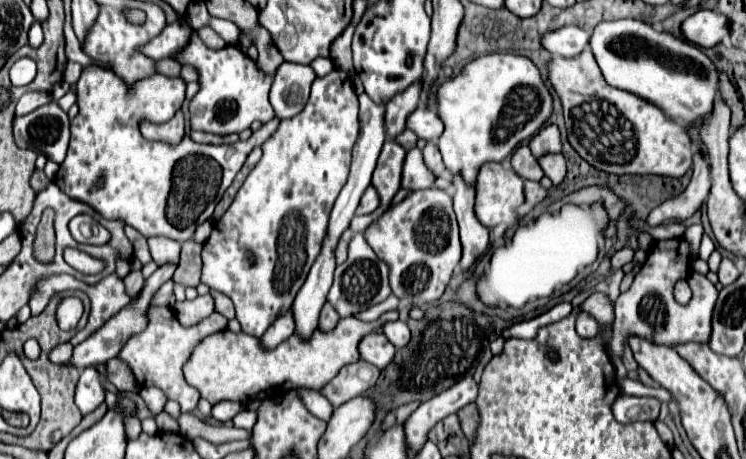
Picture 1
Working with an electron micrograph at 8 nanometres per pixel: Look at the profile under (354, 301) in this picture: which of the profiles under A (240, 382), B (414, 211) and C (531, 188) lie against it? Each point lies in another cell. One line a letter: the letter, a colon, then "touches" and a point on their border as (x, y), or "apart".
A: touches (348, 316)
B: touches (379, 259)
C: apart

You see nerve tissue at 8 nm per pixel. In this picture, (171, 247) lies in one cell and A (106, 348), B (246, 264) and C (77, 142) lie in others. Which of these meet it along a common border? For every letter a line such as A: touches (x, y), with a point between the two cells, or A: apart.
A: touches (168, 263)
B: apart
C: touches (165, 237)

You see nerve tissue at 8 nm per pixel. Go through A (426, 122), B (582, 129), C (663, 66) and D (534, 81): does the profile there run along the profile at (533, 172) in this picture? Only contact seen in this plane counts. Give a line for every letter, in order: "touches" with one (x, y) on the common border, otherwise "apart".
A: apart
B: apart
C: apart
D: touches (516, 147)

